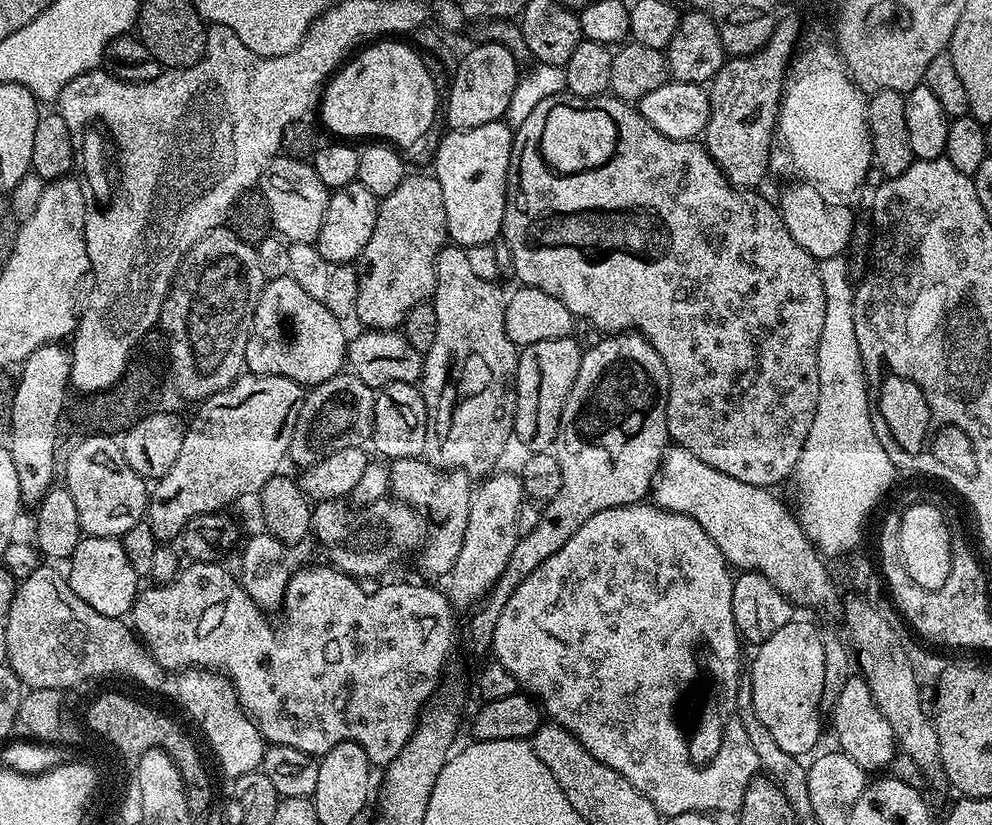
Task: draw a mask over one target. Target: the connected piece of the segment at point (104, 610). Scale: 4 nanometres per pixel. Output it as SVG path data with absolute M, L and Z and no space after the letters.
M84 536L78 542L68 566L66 579L70 590L74 590L74 594L86 602L86 606L94 606L98 614L106 614L115 620L131 613L132 603L138 595L138 577L134 566L130 566L130 558L126 558L126 550L119 539L111 536Z

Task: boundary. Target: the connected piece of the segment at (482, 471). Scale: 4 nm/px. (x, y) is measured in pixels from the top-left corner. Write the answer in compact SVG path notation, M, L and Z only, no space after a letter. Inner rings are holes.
M446 246L438 254L436 259L436 290L431 297L430 303L437 316L437 333L434 334L433 345L426 349L424 356L424 375L418 381L418 387L424 394L424 401L428 407L428 446L426 449L426 459L435 468L445 470L455 470L457 472L467 472L469 477L484 478L497 471L496 463L500 460L500 455L504 452L504 447L508 444L508 439L513 439L514 433L512 423L514 422L514 410L516 409L516 393L514 391L514 377L516 375L516 357L518 346L510 342L506 334L506 322L504 321L504 306L506 303L505 293L500 293L499 283L478 278L473 273L469 265L466 251L460 246Z

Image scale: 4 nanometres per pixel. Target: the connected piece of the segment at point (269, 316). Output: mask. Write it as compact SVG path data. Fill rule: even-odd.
M290 275L267 281L256 304L250 338L246 342L244 362L249 373L258 376L285 376L305 386L315 386L340 375L346 364L349 337L344 336L345 325L324 305L302 290Z

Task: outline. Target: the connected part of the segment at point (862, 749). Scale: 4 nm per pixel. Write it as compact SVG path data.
M854 675L846 682L846 686L838 696L837 704L830 709L830 716L832 716L833 726L836 727L836 740L840 743L837 744L839 751L854 758L854 762L858 762L858 766L862 766L865 773L876 774L872 772L878 771L879 768L887 769L892 759L898 755L894 730L890 722L882 718L870 694L870 686L864 681L863 676Z

